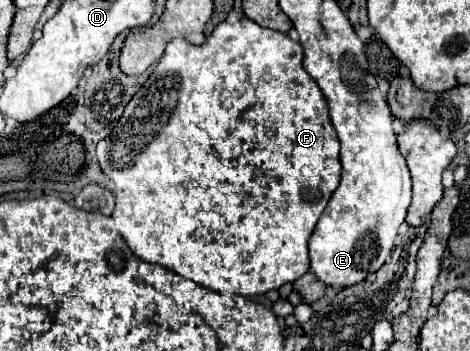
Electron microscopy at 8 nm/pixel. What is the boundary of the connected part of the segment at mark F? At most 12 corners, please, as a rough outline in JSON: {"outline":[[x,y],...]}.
{"outline":[[168,42],[100,168],[216,292],[310,270],[340,144],[302,46]]}

